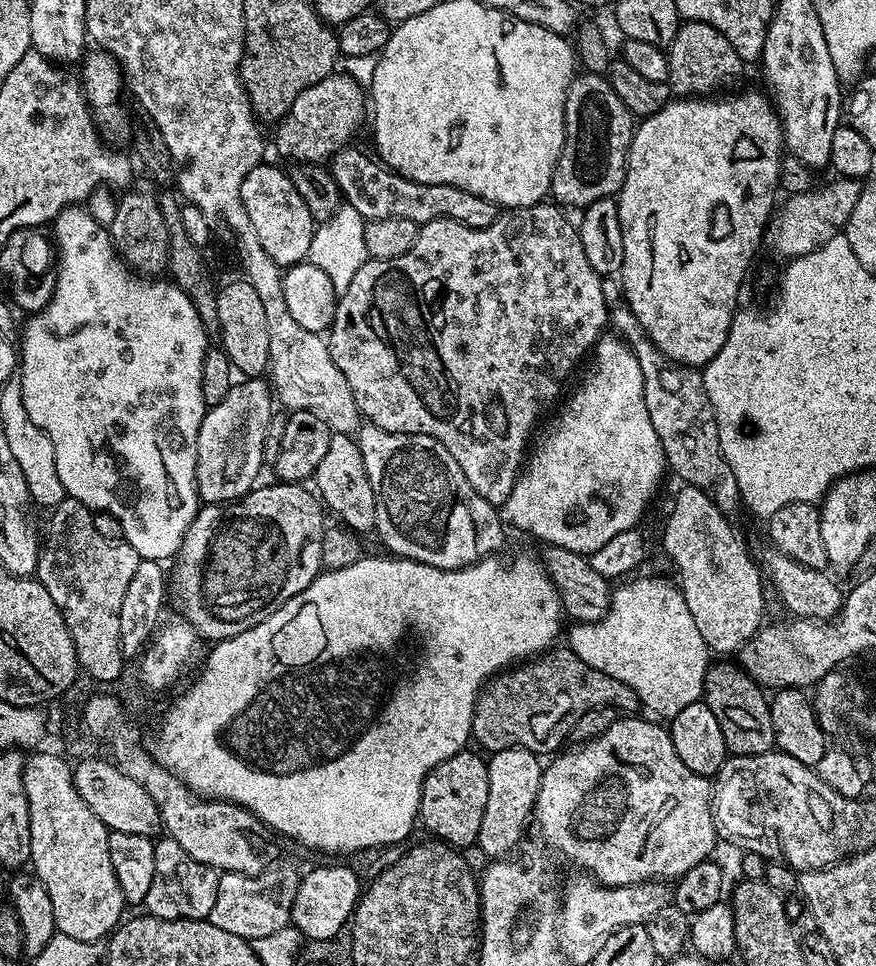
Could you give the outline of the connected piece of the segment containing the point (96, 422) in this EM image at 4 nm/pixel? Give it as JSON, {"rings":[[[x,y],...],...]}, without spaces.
{"rings":[[[84,206],[64,208],[54,221],[54,244],[58,249],[56,289],[48,305],[29,319],[32,321],[25,326],[24,332],[22,328],[22,349],[18,354],[18,383],[22,402],[34,426],[41,428],[50,438],[50,442],[54,442],[54,462],[58,466],[58,478],[62,478],[65,493],[90,509],[114,514],[114,518],[122,522],[123,540],[134,546],[141,560],[168,562],[180,549],[182,538],[202,504],[201,496],[197,492],[196,463],[199,427],[202,426],[206,411],[202,396],[202,368],[210,341],[198,318],[198,310],[194,310],[194,302],[190,302],[188,295],[171,279],[145,278],[133,272],[117,252],[111,231],[105,225],[103,228],[86,209]]]}

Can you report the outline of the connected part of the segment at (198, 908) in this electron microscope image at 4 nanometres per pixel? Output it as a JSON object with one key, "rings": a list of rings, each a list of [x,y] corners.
{"rings":[[[171,838],[157,839],[154,843],[154,879],[143,907],[147,915],[163,920],[207,920],[210,910],[214,910],[214,898],[218,898],[219,881],[216,869],[194,862],[178,842]]]}

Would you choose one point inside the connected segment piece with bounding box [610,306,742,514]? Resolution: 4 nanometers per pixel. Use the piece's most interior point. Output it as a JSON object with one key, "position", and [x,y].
{"position":[676,399]}

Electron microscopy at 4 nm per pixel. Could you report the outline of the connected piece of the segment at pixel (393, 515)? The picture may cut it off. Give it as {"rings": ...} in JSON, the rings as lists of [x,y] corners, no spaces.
{"rings":[[[368,422],[359,430],[358,443],[362,454],[362,462],[366,466],[366,474],[370,478],[374,498],[376,499],[376,526],[374,532],[375,535],[380,535],[381,542],[389,548],[385,549],[393,557],[417,560],[435,568],[465,568],[468,564],[474,564],[477,560],[483,560],[484,557],[501,551],[499,549],[500,543],[504,540],[506,528],[501,521],[499,511],[490,502],[486,502],[486,498],[482,498],[482,494],[478,494],[478,490],[474,490],[474,486],[470,486],[466,474],[462,474],[462,466],[458,466],[458,462],[454,462],[454,454],[450,454],[450,450],[446,450],[446,446],[442,446],[442,442],[438,442],[429,436],[406,434],[405,432],[388,432],[386,429]]]}

